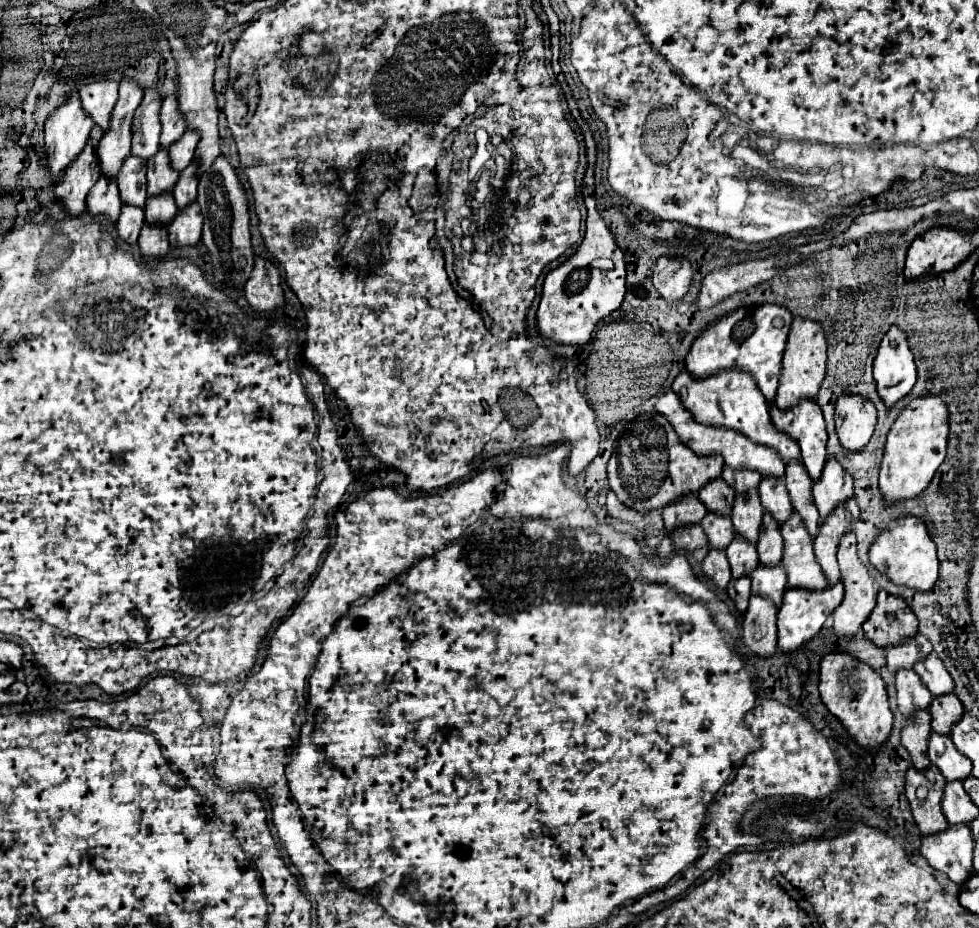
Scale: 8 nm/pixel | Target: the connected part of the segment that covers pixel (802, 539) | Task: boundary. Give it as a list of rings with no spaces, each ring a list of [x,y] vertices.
[[[791,514],[781,526],[781,534],[785,540],[781,564],[787,572],[787,588],[801,588],[809,592],[825,590],[829,584],[825,582],[825,574],[815,560],[813,538],[809,538],[805,526],[801,526],[801,518]]]

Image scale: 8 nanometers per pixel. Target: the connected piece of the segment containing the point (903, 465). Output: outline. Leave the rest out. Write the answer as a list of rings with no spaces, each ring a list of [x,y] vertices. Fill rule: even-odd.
[[[931,396],[911,402],[895,420],[887,436],[885,454],[879,470],[879,490],[887,506],[897,504],[901,500],[917,498],[929,486],[935,470],[941,466],[945,458],[945,446],[949,434],[947,418],[949,418],[947,406],[939,398]]]

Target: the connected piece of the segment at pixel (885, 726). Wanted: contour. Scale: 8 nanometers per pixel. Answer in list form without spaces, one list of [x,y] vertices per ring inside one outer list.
[[[827,654],[821,662],[819,692],[823,704],[829,708],[833,716],[841,720],[841,724],[845,726],[855,744],[873,752],[879,752],[885,746],[893,730],[893,712],[889,710],[887,704],[885,682],[875,670],[871,670],[867,664],[859,662],[853,656]]]

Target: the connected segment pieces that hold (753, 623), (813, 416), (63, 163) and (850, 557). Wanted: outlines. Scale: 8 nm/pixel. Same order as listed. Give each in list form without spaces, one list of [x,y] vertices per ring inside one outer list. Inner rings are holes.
[[[751,596],[749,608],[743,616],[743,642],[751,652],[761,658],[773,656],[777,652],[777,610],[765,602],[765,598]]]
[[[799,402],[793,410],[777,410],[777,406],[773,406],[771,420],[779,432],[799,444],[803,466],[807,468],[809,478],[817,482],[827,462],[827,430],[821,408],[815,402]]]
[[[73,92],[71,100],[49,116],[45,124],[45,146],[53,186],[61,180],[61,172],[67,170],[73,158],[83,152],[93,126],[95,122],[85,110],[81,110],[77,92]]]
[[[849,532],[845,534],[845,538],[839,544],[839,552],[837,552],[837,560],[839,560],[839,568],[841,568],[841,582],[845,586],[845,598],[841,602],[841,606],[833,612],[833,630],[839,638],[855,638],[857,632],[861,630],[863,622],[869,618],[869,614],[875,608],[875,600],[877,600],[877,592],[873,588],[873,578],[869,576],[867,568],[861,564],[859,556],[857,556],[857,544],[855,544],[855,534]]]

